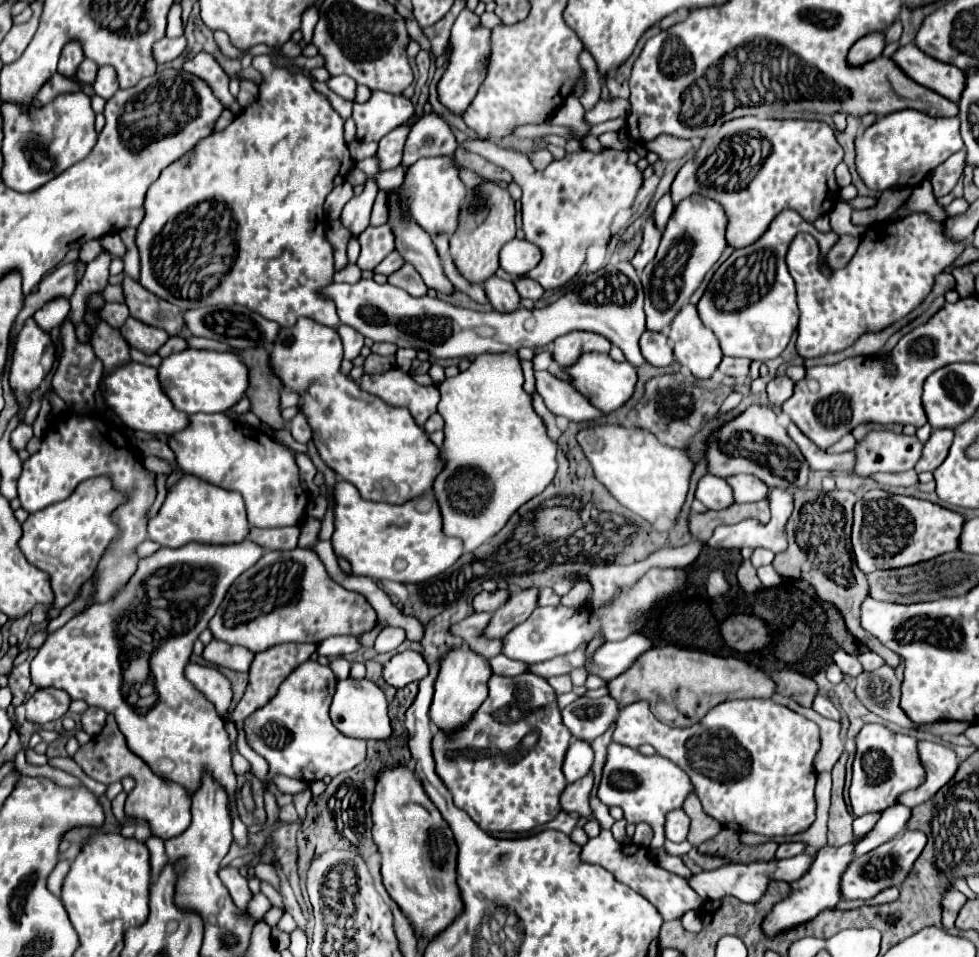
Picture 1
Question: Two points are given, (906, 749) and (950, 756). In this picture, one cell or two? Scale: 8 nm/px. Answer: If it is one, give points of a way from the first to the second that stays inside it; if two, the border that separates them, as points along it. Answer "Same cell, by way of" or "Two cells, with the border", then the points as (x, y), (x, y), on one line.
Two cells, with the border (897, 802), (898, 797), (902, 795), (903, 792), (918, 788), (920, 785), (923, 785), (923, 782), (925, 781), (926, 774), (918, 755), (918, 738)

